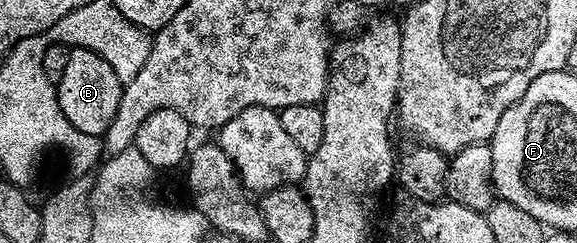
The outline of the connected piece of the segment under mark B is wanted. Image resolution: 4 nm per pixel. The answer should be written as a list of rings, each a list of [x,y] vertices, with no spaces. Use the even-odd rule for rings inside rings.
[[[73,47],[68,50],[69,62],[65,64],[65,73],[57,80],[59,101],[62,113],[82,133],[103,136],[117,113],[117,105],[123,96],[125,84],[113,73],[109,61],[89,49]]]

